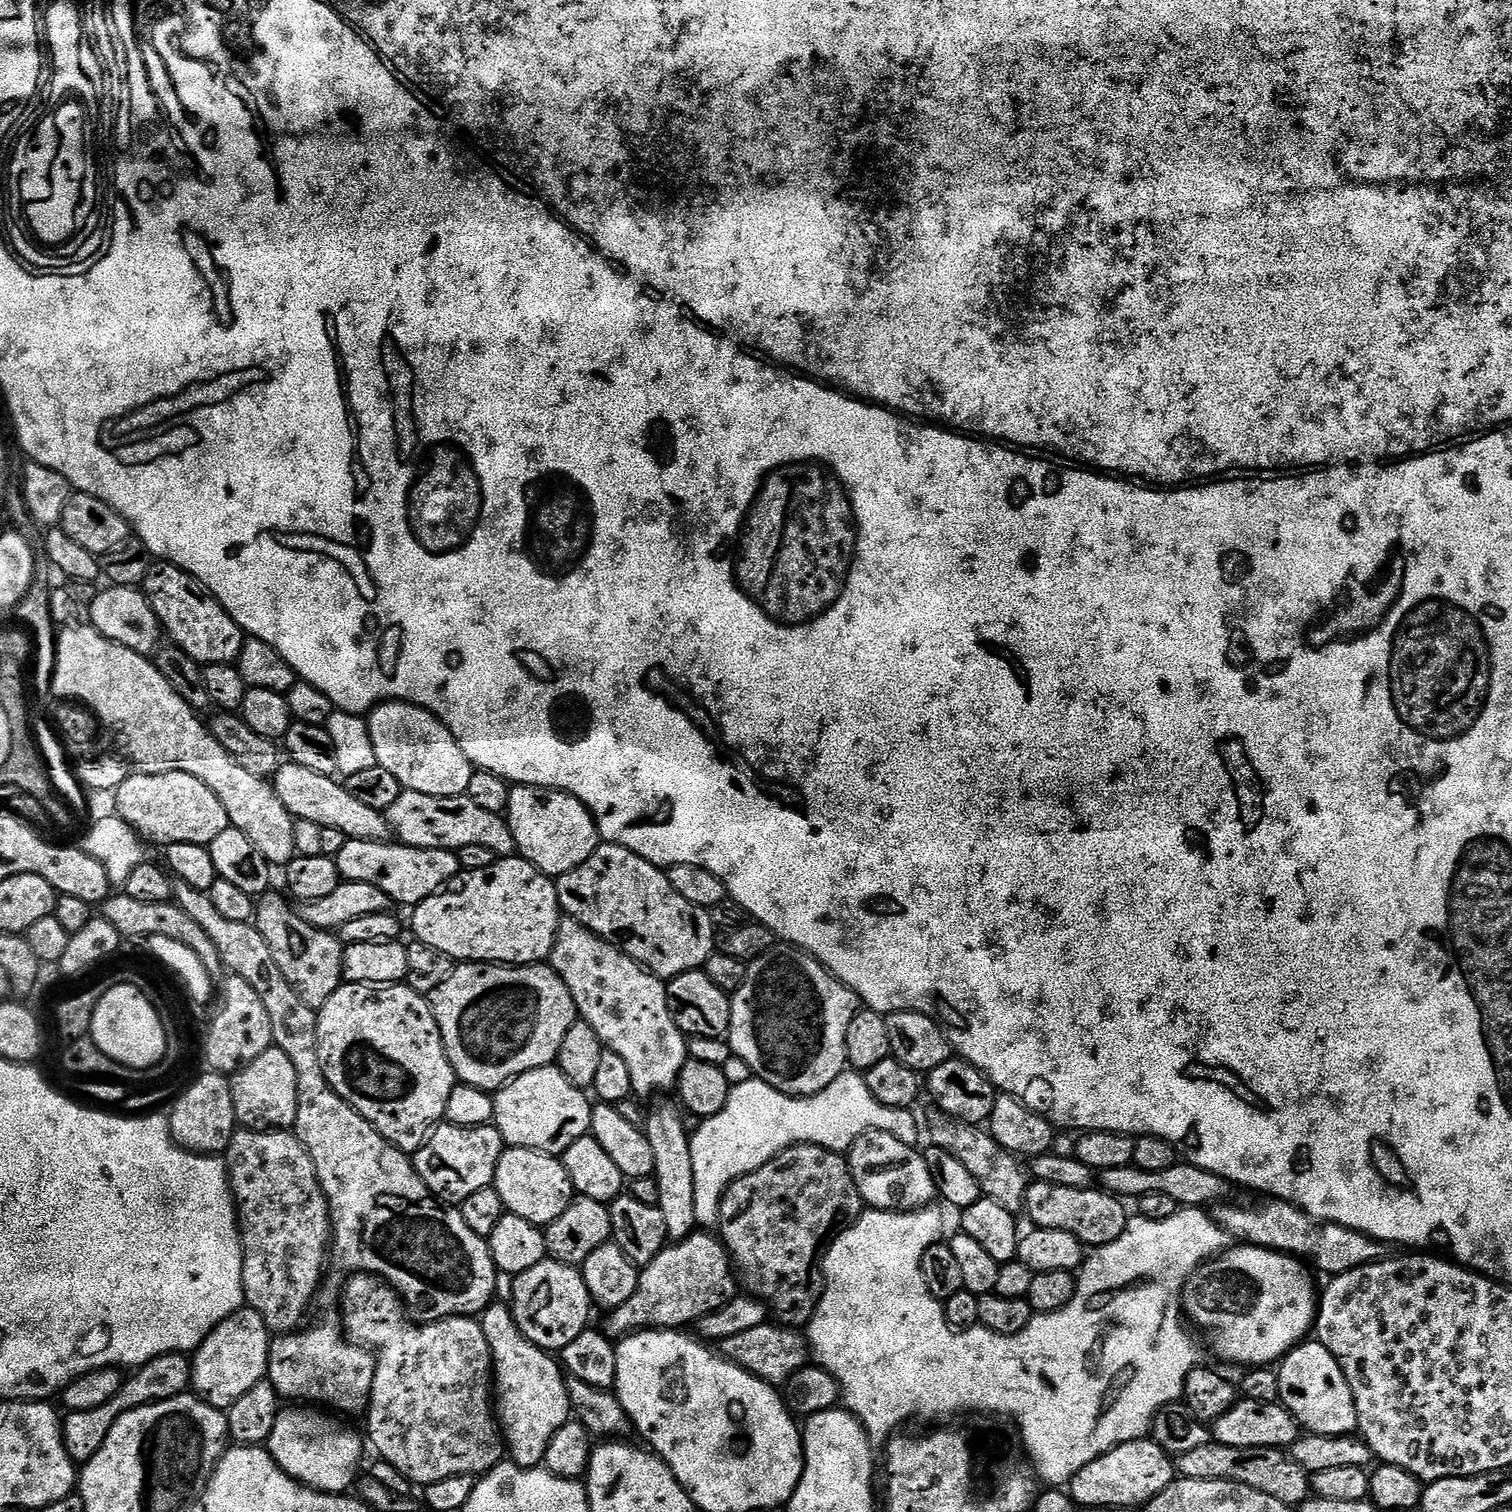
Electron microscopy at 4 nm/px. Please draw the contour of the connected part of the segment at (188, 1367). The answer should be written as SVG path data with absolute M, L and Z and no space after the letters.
M171 1352L169 1356L159 1356L145 1364L143 1368L135 1369L134 1374L125 1379L123 1386L106 1402L106 1406L94 1406L94 1410L82 1410L81 1412L68 1412L63 1417L64 1441L70 1458L77 1462L86 1462L98 1454L102 1442L106 1442L106 1434L126 1414L135 1408L141 1408L147 1404L157 1404L160 1400L169 1400L175 1396L183 1396L189 1391L192 1383L192 1361L187 1355L179 1352Z

